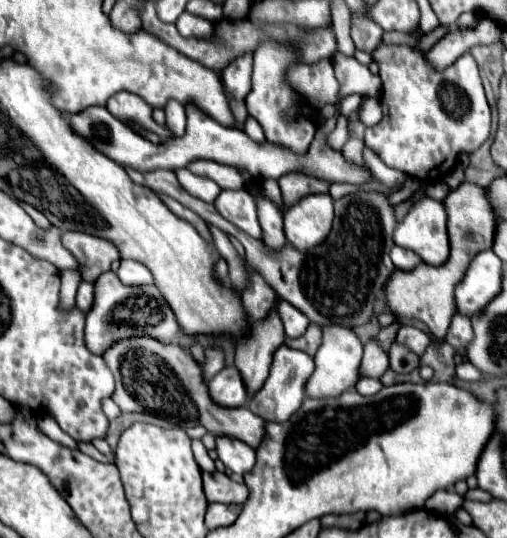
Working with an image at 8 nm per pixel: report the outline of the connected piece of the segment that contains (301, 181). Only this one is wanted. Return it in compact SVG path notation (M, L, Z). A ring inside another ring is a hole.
M292 171L288 175L282 175L278 179L278 185L282 189L282 197L284 197L284 207L288 209L290 205L294 205L296 201L300 201L302 197L306 195L312 195L312 193L326 193L328 187L330 187L330 181L326 183L324 179L318 179L318 177L310 177L310 175L304 175L300 171Z

